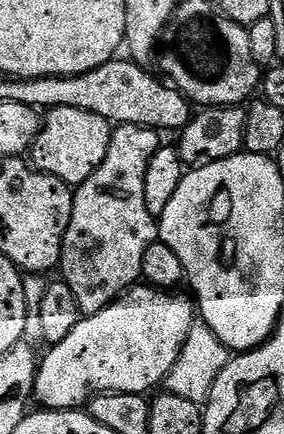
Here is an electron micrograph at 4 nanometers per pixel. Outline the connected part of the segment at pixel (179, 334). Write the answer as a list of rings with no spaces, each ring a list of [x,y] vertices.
[[[137,285],[114,300],[101,312],[86,315],[63,337],[63,341],[52,344],[43,355],[37,369],[37,380],[33,386],[36,402],[51,411],[72,411],[88,404],[94,395],[107,395],[118,391],[128,395],[145,395],[152,387],[160,388],[169,371],[177,363],[183,345],[189,340],[193,324],[198,322],[199,311],[194,300],[172,290],[158,289],[152,285]]]

